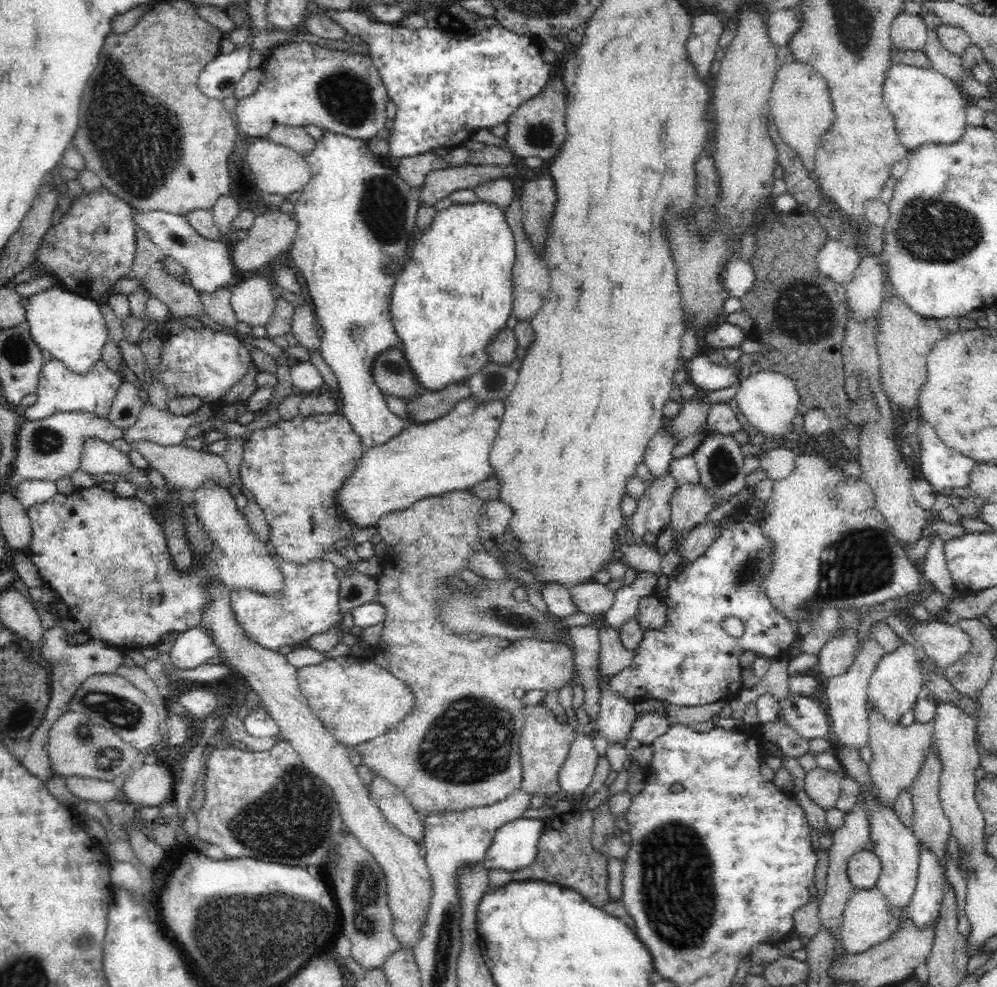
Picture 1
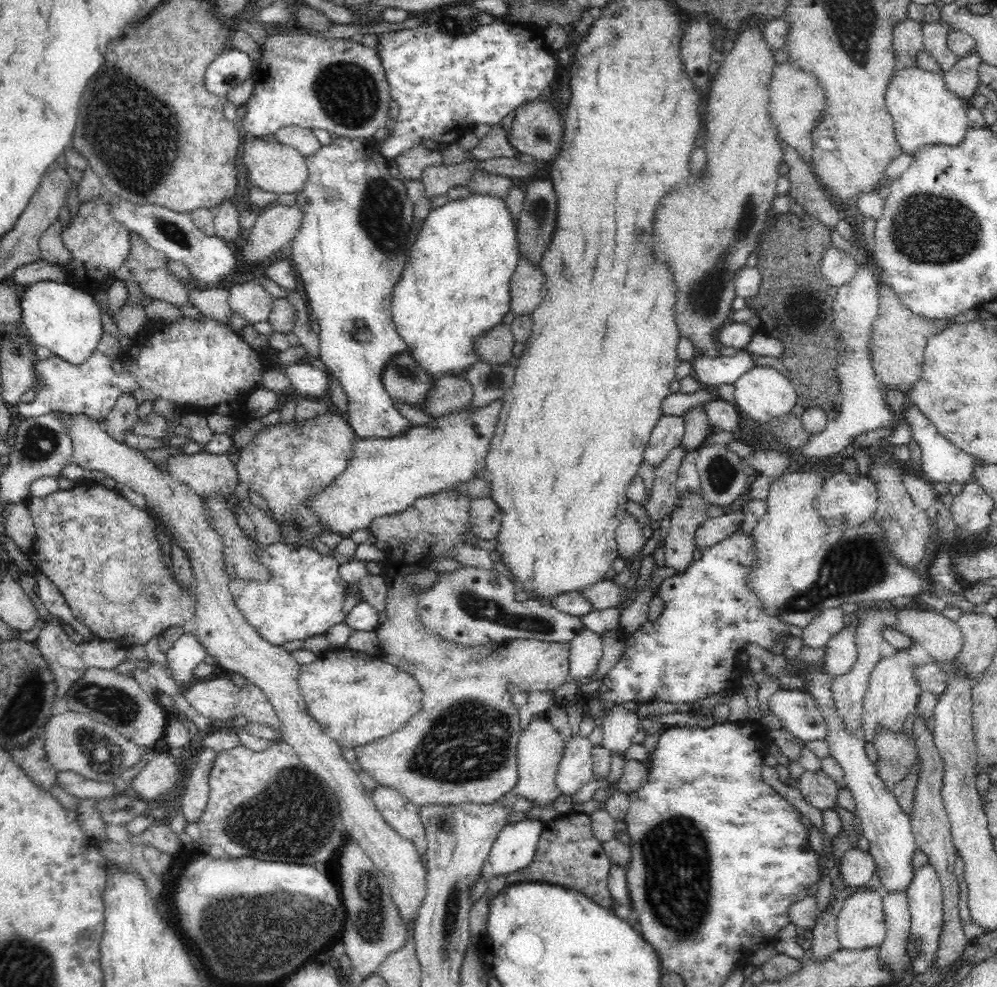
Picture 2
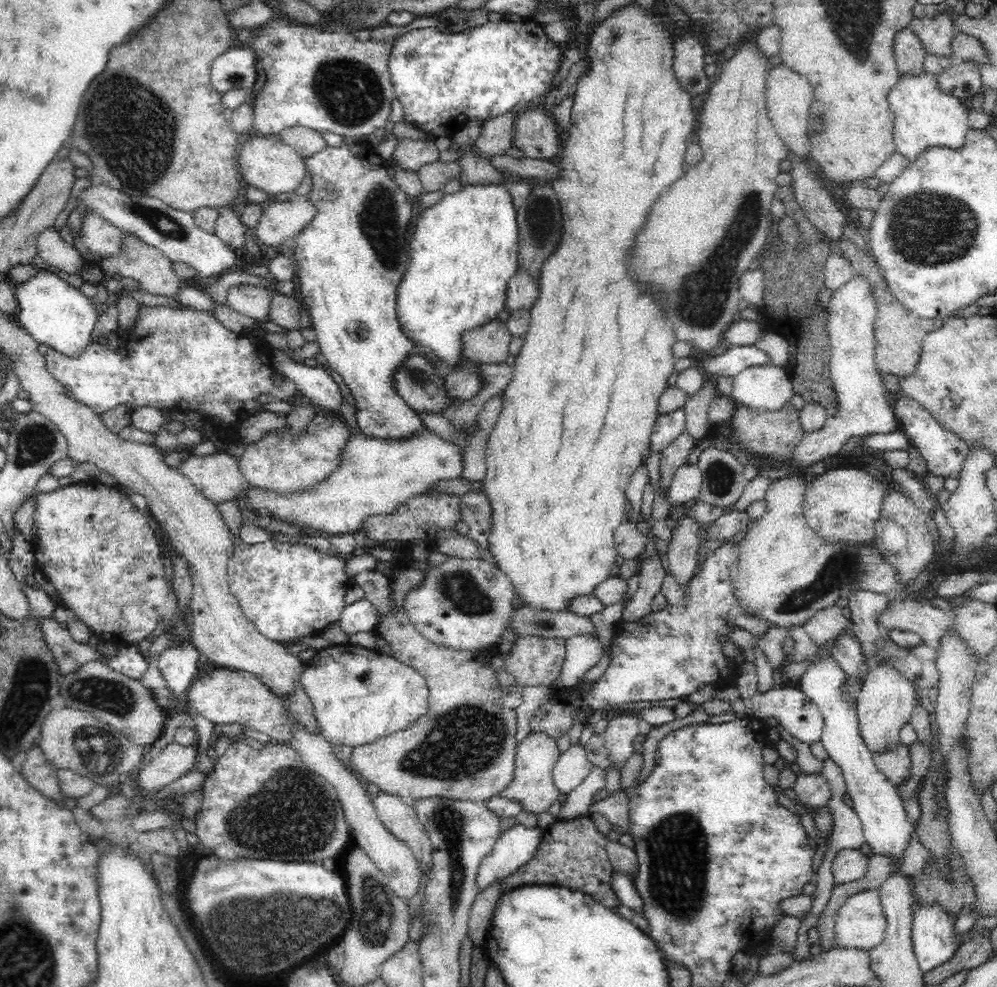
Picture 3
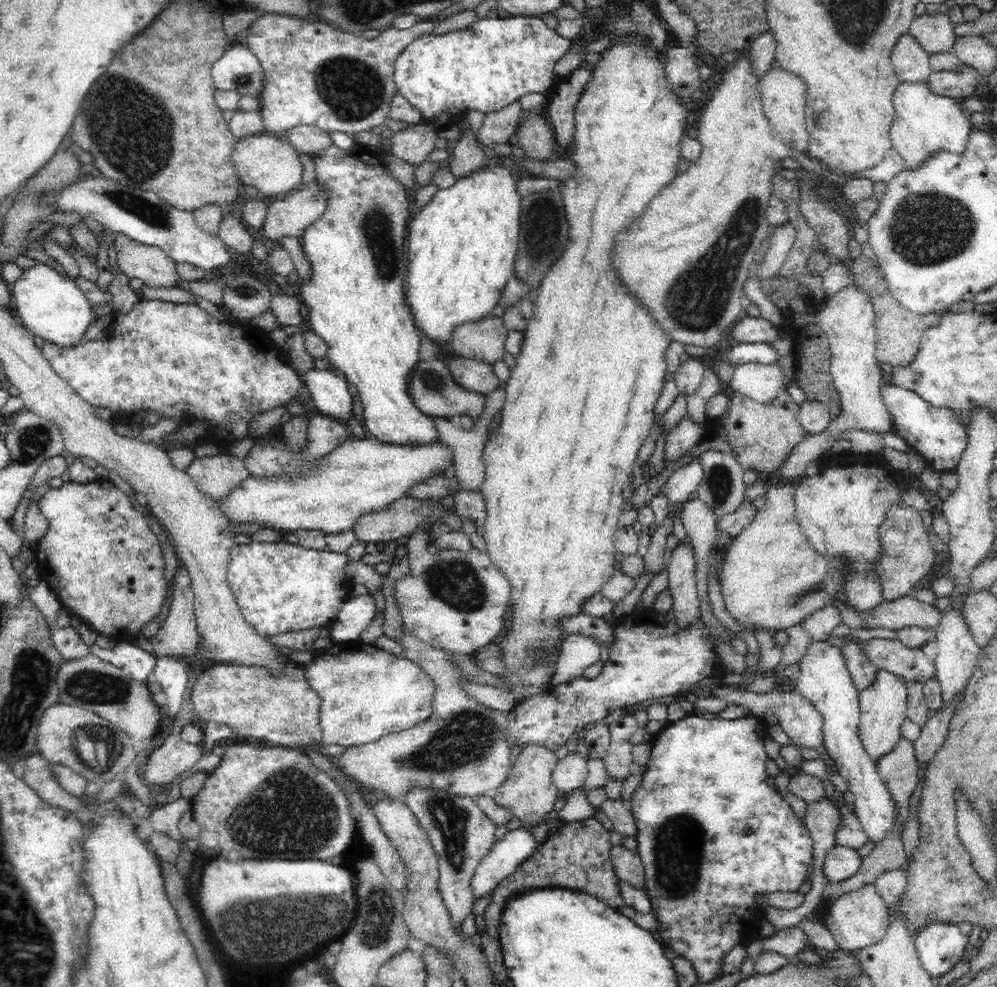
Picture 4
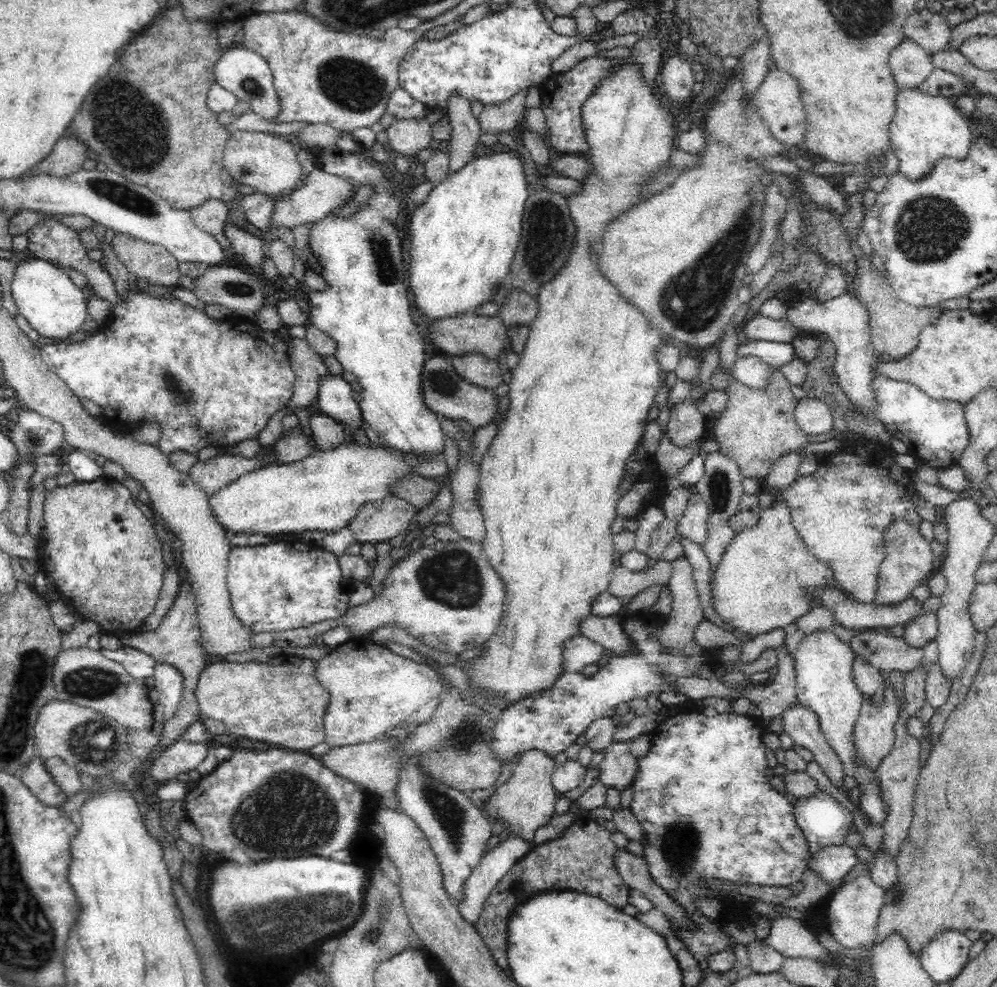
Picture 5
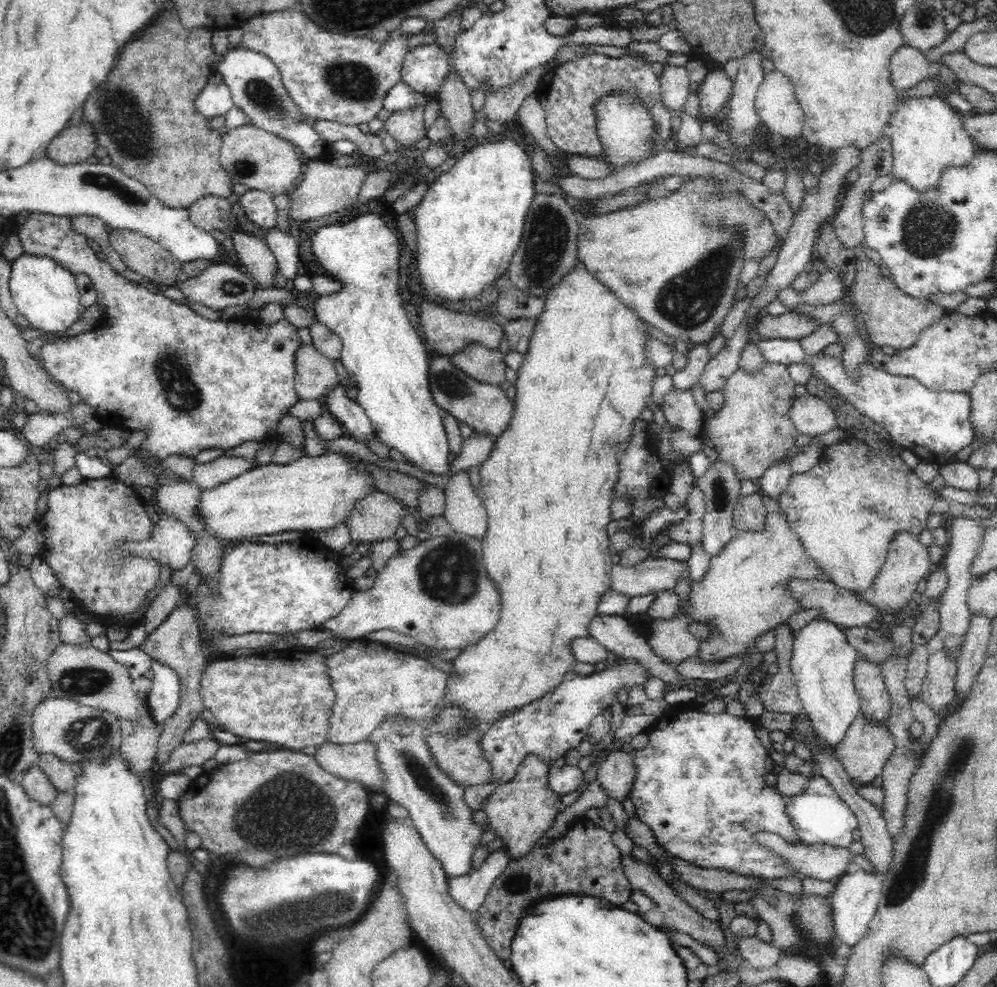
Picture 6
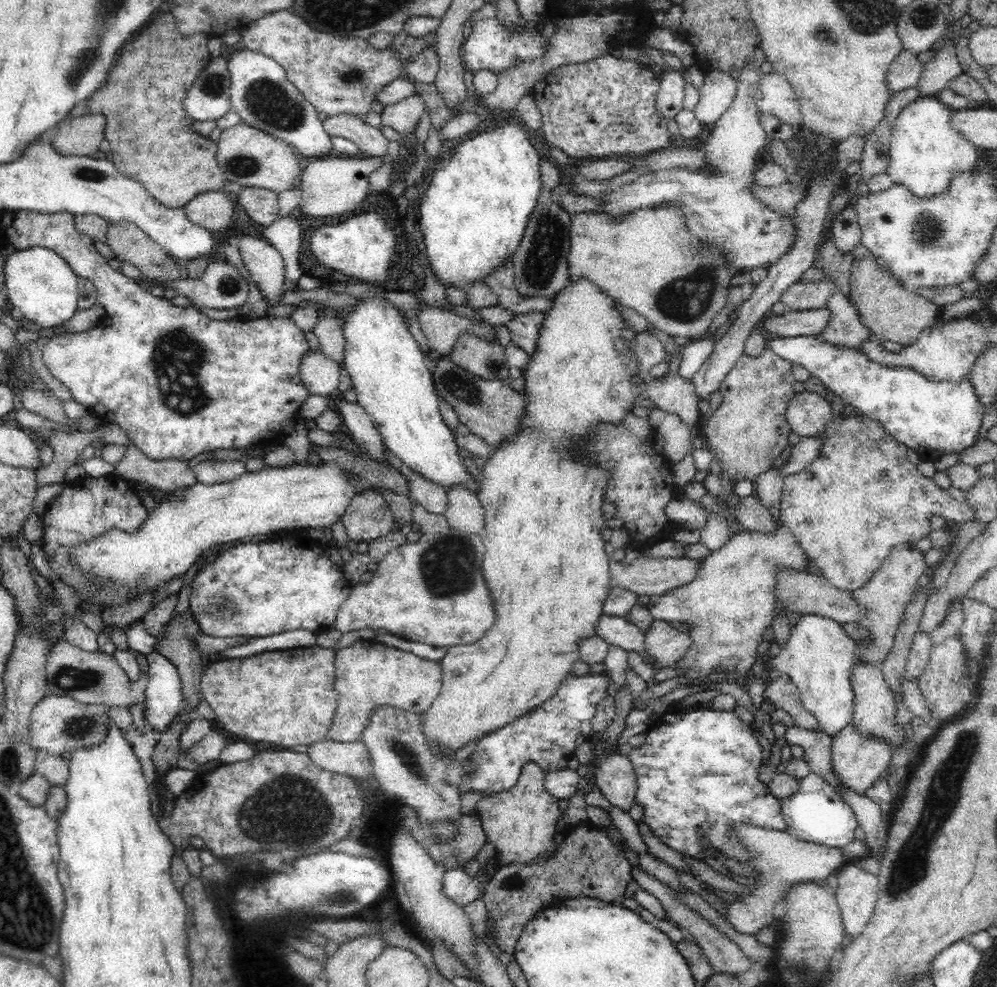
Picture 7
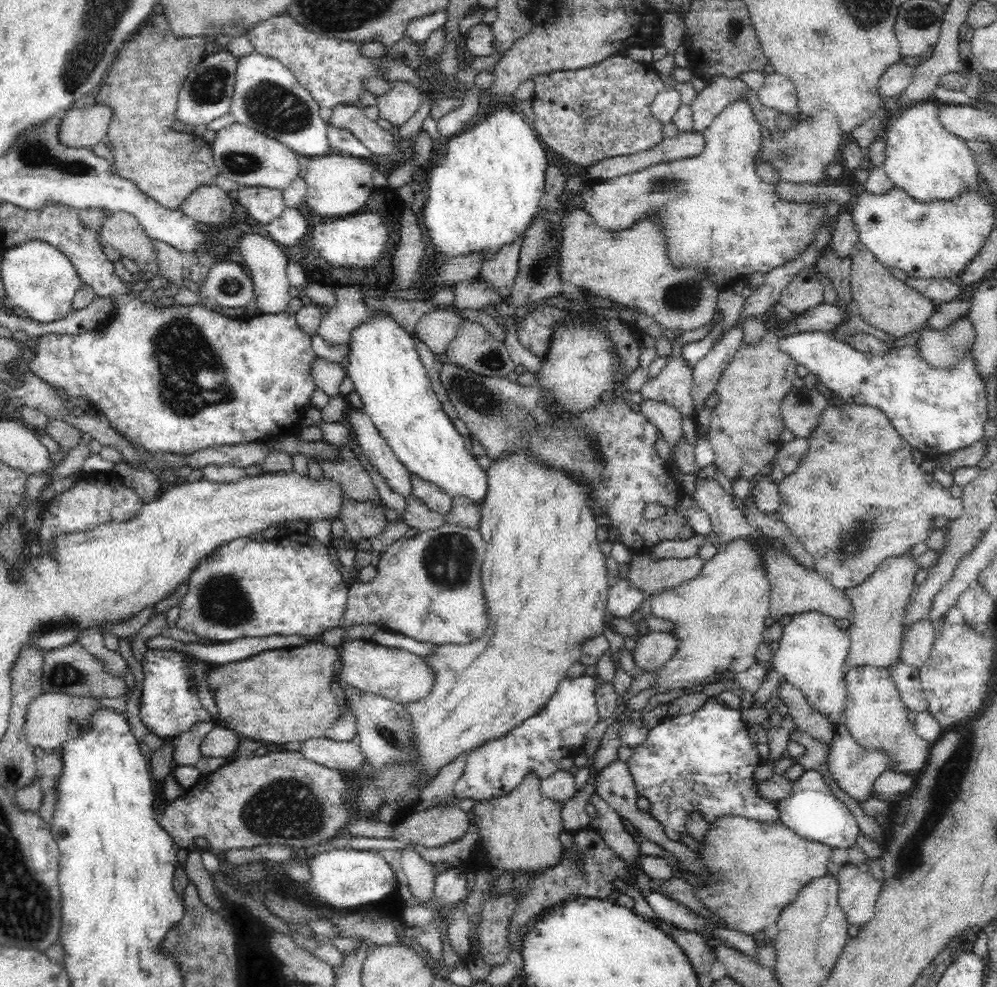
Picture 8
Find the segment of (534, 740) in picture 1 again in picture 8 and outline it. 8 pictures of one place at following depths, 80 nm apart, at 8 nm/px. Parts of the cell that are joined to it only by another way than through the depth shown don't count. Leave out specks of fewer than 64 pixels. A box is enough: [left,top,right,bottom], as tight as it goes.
[462,772,563,877]

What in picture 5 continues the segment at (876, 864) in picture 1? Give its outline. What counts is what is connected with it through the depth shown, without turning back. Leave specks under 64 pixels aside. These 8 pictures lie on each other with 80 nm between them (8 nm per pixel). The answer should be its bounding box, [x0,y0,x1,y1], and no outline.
[809,844,858,884]

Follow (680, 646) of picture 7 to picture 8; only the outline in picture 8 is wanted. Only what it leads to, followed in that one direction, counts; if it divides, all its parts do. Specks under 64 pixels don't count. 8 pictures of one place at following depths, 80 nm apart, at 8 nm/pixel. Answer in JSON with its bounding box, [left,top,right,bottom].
[633,629,679,672]

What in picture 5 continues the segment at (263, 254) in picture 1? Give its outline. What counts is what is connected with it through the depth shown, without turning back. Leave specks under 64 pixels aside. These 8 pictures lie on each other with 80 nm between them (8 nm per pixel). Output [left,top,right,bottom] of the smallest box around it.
[267,166,353,232]

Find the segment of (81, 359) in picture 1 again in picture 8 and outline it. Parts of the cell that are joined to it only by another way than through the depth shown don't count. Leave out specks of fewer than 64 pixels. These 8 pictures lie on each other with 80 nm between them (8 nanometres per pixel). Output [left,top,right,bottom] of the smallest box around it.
[1,241,81,324]

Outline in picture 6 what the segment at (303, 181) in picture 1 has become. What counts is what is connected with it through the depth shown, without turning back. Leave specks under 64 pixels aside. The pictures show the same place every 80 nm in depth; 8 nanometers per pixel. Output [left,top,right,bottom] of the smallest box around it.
[220,124,304,196]

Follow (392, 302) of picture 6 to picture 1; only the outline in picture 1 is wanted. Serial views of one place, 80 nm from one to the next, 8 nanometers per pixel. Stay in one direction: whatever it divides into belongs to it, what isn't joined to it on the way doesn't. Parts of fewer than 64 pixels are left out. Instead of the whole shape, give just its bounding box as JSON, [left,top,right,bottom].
[290,128,419,448]

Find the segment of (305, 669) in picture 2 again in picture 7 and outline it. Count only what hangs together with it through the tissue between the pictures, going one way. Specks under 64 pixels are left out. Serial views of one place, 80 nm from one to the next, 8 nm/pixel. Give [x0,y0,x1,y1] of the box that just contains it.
[328,639,442,742]

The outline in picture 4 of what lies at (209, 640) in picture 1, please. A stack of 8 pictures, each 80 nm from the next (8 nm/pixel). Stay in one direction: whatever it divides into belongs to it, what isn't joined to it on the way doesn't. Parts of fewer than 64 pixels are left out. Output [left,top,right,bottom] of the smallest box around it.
[153,656,190,716]

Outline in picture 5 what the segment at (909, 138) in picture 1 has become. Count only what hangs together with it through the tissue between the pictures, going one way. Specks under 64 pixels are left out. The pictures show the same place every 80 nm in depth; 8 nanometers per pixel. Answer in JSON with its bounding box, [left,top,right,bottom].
[889,86,970,180]

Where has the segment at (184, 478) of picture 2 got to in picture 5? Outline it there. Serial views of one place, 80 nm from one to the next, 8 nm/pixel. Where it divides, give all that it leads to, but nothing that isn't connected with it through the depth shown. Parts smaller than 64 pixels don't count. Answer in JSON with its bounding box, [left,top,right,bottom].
[188,456,261,496]

